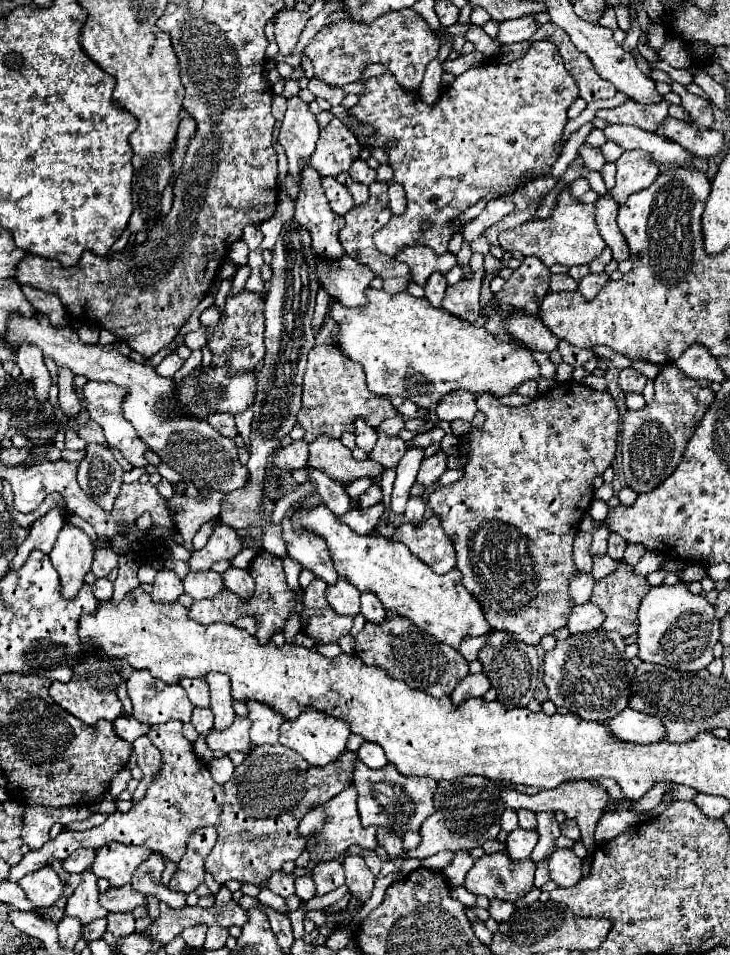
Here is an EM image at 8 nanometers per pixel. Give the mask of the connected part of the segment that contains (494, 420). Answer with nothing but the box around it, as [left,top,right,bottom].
[429,381,619,645]

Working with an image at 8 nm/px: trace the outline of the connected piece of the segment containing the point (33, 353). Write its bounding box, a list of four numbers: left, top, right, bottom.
[17,343,51,405]

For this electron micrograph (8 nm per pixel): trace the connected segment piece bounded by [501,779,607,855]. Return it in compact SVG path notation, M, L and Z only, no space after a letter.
M583 779L581 781L571 781L571 783L561 783L555 789L543 789L539 793L535 793L535 795L527 795L527 793L519 793L517 789L501 787L501 799L503 799L505 809L515 809L515 811L521 811L521 809L529 809L529 811L535 811L535 813L541 813L541 811L563 811L569 819L577 821L577 825L581 829L581 841L587 847L587 855L591 855L595 851L597 841L593 837L593 831L595 831L597 821L603 815L605 803L607 803L605 787L593 785L591 781L583 781Z

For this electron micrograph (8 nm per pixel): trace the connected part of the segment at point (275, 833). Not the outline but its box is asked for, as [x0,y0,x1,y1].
[9,721,357,913]

